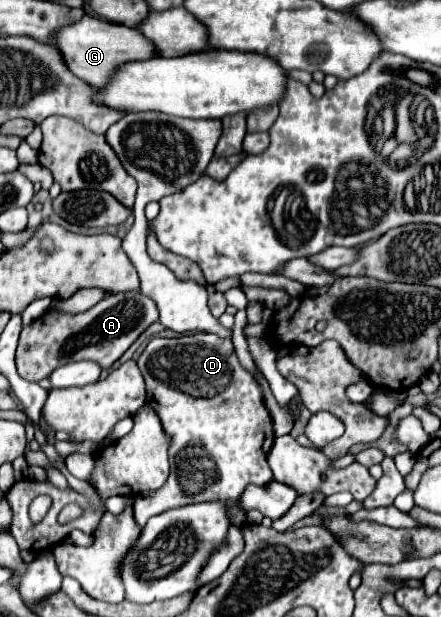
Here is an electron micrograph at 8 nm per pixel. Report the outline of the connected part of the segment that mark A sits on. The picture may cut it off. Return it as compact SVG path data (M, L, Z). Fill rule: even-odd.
M140 291L106 295L98 305L78 315L56 313L50 309L22 329L18 341L18 373L26 381L40 381L54 369L82 359L92 359L108 369L154 321L158 321L156 303Z

